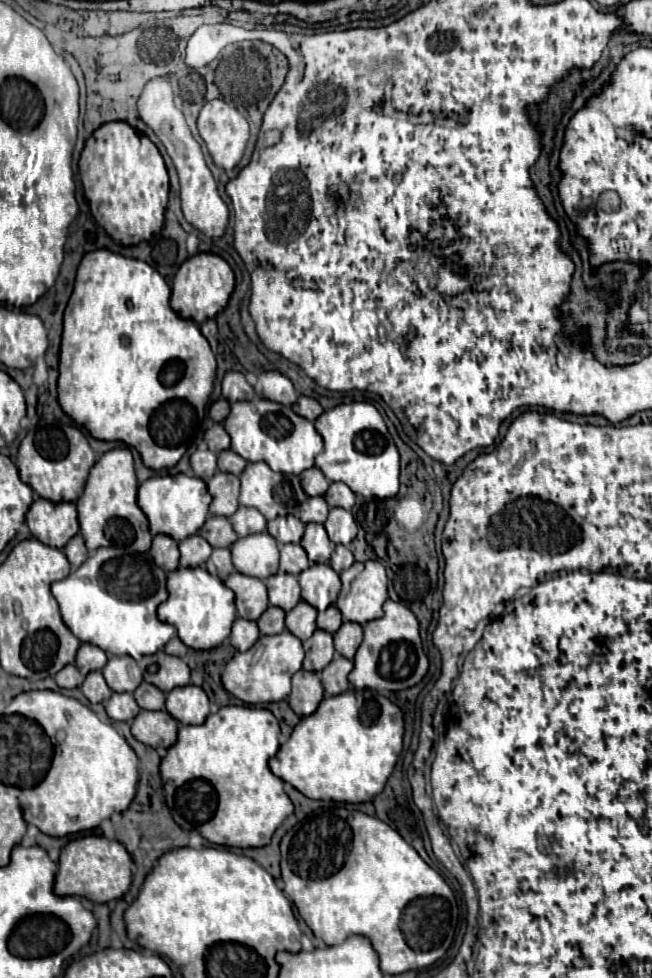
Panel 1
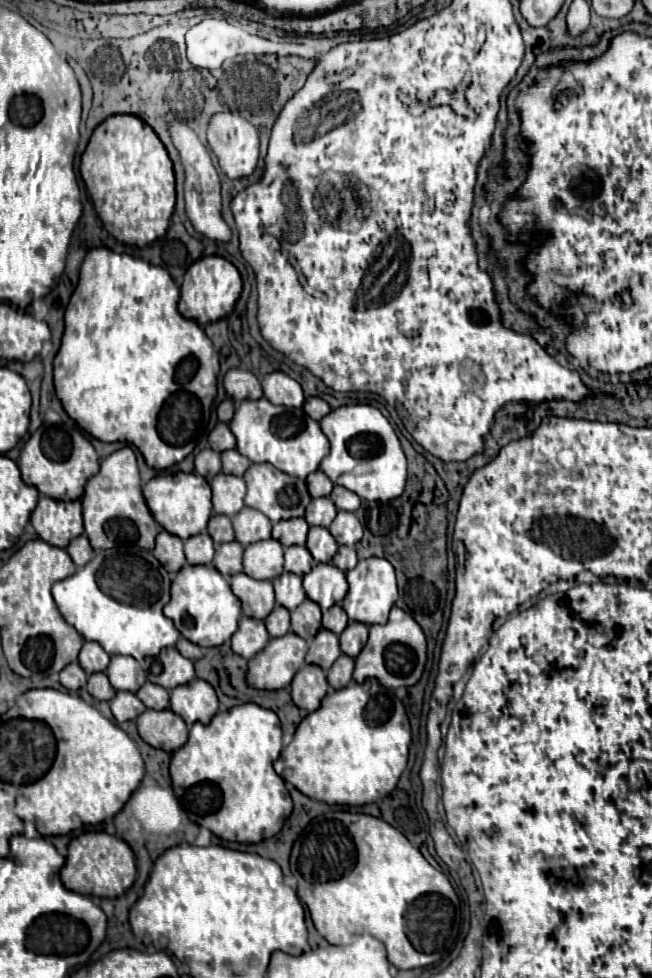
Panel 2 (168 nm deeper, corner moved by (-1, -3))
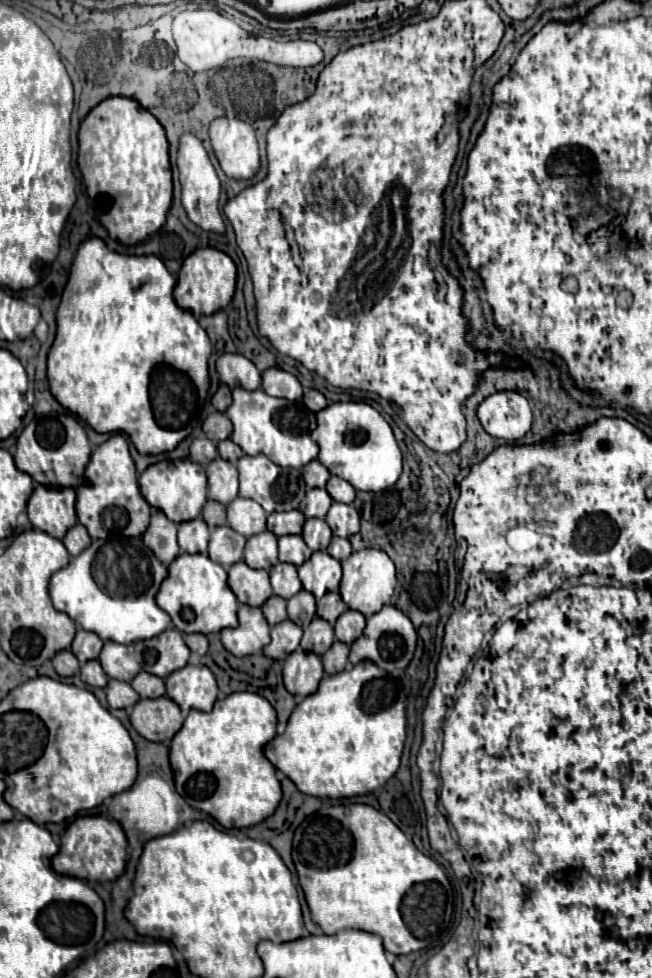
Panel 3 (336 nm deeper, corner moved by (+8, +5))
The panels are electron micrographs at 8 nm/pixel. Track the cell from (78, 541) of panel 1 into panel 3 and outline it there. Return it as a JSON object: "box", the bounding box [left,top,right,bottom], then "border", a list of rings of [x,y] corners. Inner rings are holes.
{"box":[63,523,91,555],"border":[[[77,523],[77,525],[73,525],[73,529],[69,529],[69,533],[63,537],[63,545],[67,547],[67,551],[69,551],[69,555],[79,555],[83,549],[87,549],[89,545],[91,545],[91,537],[89,537],[89,533],[87,533],[87,529],[81,525],[81,523]]]}

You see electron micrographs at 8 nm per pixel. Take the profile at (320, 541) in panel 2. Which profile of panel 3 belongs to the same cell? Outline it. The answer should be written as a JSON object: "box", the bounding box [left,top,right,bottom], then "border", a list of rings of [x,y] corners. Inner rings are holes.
{"box":[301,519,331,551],"border":[[[307,519],[303,525],[301,537],[305,539],[305,543],[311,551],[325,551],[329,541],[331,541],[331,529],[323,519],[321,521],[309,521]]]}

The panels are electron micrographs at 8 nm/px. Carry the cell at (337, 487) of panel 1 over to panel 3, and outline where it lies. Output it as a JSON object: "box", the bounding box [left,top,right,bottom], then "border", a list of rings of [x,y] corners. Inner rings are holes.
{"box":[327,477,355,503],"border":[[[331,477],[327,481],[327,493],[339,503],[353,503],[355,499],[355,489],[345,479],[339,477]]]}

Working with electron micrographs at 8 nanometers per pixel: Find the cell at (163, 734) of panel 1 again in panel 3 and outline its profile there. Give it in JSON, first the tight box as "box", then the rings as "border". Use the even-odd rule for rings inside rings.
{"box":[131,697,183,743],"border":[[[169,697],[139,699],[131,711],[131,725],[147,741],[163,743],[181,729],[183,715]]]}

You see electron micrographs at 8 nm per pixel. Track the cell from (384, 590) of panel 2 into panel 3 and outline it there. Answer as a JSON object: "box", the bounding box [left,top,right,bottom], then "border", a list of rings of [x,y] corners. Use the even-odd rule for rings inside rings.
{"box":[341,549,397,617],"border":[[[381,549],[355,551],[345,561],[341,561],[341,567],[343,567],[341,597],[349,609],[359,611],[365,617],[369,617],[369,615],[381,611],[381,607],[389,603],[397,579],[395,579],[395,565],[385,551],[381,551]]]}

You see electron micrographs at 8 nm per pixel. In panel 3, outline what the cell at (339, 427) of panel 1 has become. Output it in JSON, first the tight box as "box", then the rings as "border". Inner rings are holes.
{"box":[311,403,401,491],"border":[[[331,403],[317,413],[317,429],[311,437],[319,445],[319,461],[331,475],[345,479],[359,491],[383,491],[401,475],[401,449],[389,423],[367,403]]]}

